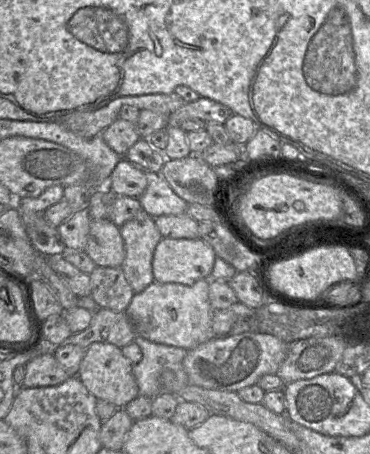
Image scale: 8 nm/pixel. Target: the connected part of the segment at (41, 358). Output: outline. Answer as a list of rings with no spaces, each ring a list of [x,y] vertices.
[[[47,351],[26,363],[25,376],[20,387],[55,386],[69,377],[67,371],[56,360],[53,351]]]

